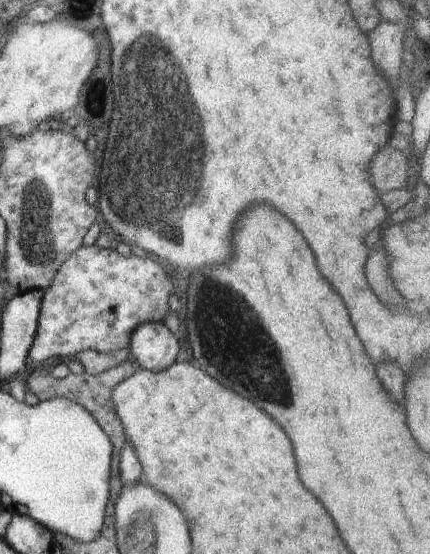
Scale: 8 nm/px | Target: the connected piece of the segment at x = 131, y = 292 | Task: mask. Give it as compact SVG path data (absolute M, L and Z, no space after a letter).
M96 245L80 247L58 269L52 284L44 291L37 320L37 331L32 348L26 356L26 365L37 366L52 356L61 356L64 361L74 358L82 350L92 349L108 354L128 349L132 332L146 322L163 322L172 310L168 297L174 294L174 286L166 276L166 265L157 259L139 258L136 255L124 257L116 250L100 249Z

